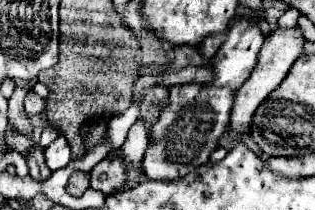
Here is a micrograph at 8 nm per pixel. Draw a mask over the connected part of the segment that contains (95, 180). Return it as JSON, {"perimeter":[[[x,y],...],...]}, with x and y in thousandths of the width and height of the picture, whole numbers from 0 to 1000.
{"perimeter":[[[390,743],[321,762],[289,810],[289,895],[327,924],[403,905],[403,790],[390,771]]]}

